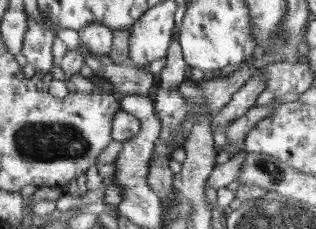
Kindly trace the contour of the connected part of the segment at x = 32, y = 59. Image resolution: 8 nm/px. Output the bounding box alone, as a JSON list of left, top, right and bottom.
[22,17,57,75]

